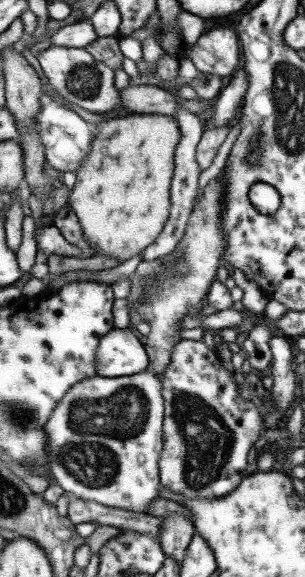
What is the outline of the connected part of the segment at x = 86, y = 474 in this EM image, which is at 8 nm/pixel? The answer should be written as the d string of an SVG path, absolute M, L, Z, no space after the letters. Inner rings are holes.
M144 369L135 374L111 377L94 376L80 381L64 396L64 399L54 410L51 420L46 426L49 435L49 465L59 486L66 491L70 497L96 501L106 507L118 510L134 512L134 514L148 514L149 503L159 499L159 455L162 445L161 423L163 420L163 399L161 396L160 376L154 371Z

